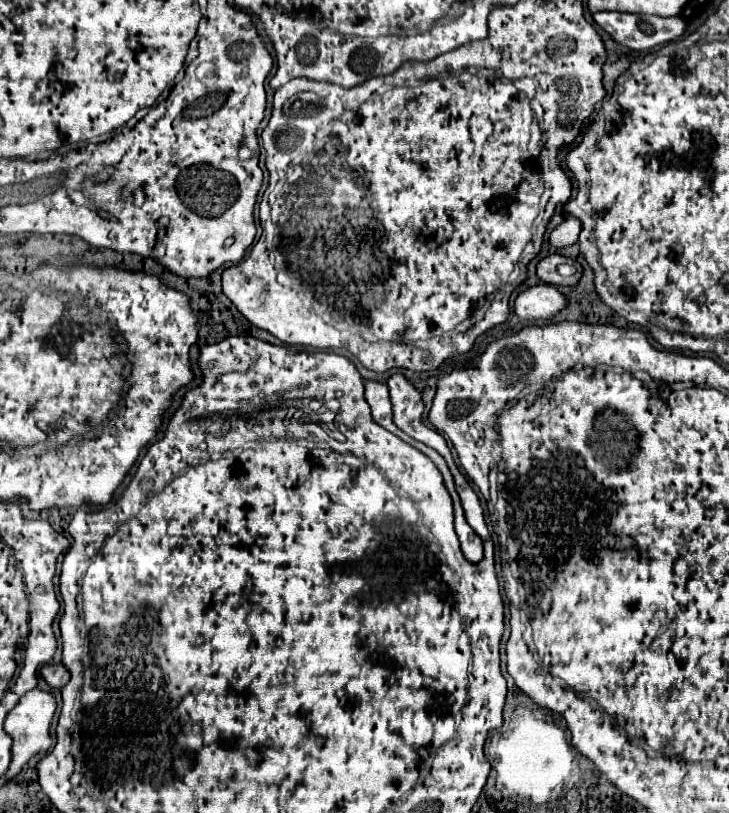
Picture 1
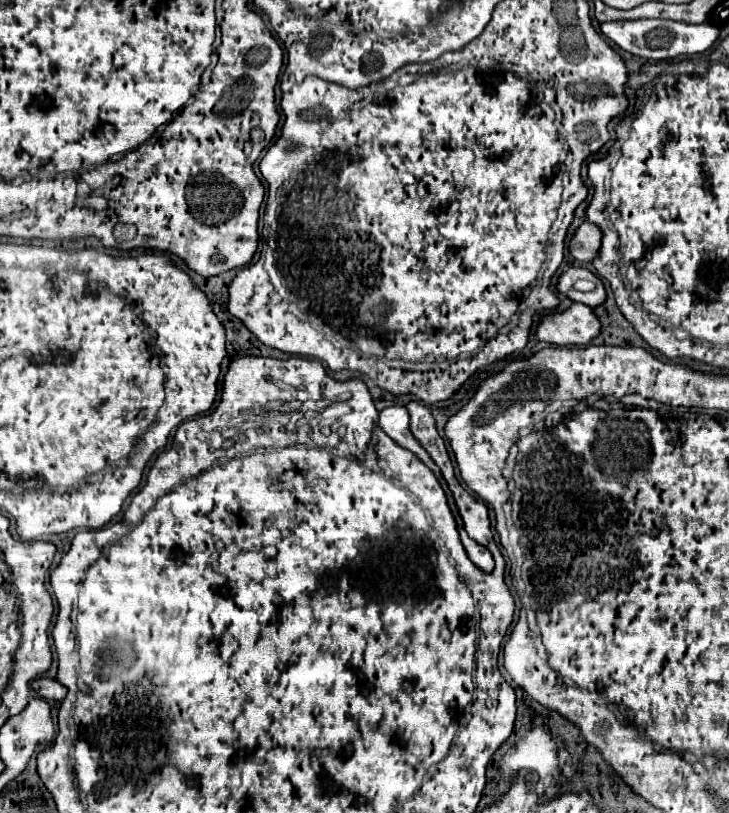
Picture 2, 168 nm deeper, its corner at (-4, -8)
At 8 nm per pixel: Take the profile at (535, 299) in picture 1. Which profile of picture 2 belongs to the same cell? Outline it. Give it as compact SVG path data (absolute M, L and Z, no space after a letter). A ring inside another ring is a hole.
M572 303L570 309L562 313L546 315L536 335L540 341L546 341L550 345L588 345L594 337L598 337L602 331L602 323L596 317L596 313L584 305L584 303Z

